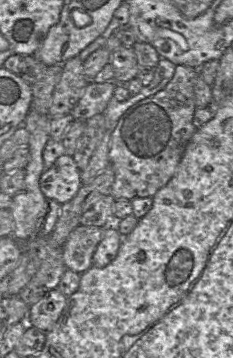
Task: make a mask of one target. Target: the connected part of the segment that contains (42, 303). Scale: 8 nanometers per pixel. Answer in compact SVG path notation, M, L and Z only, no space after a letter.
M57 288L43 295L29 309L26 320L28 326L48 332L62 314L66 300L67 297Z

